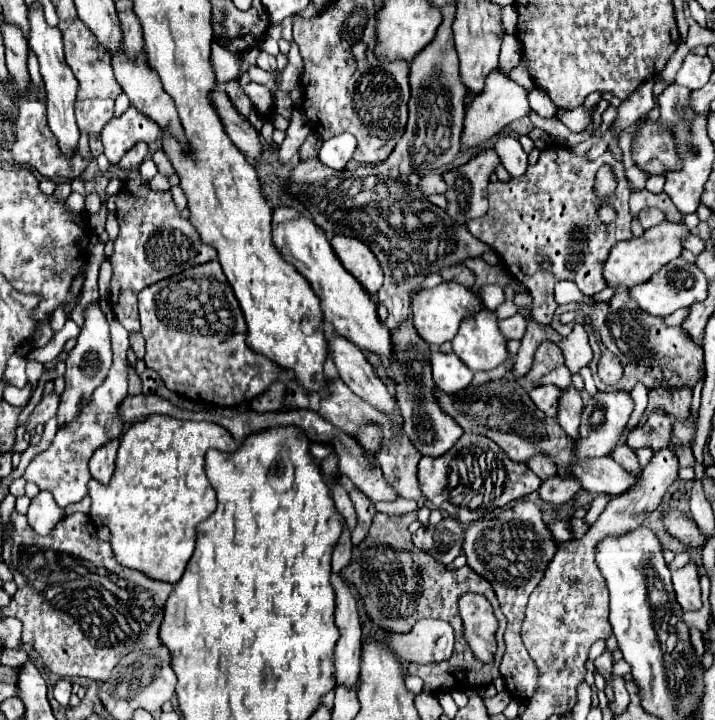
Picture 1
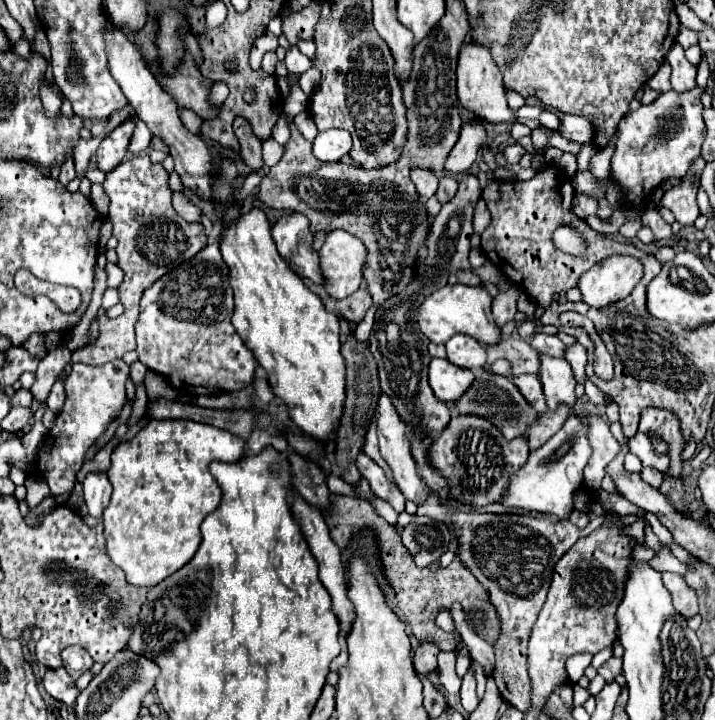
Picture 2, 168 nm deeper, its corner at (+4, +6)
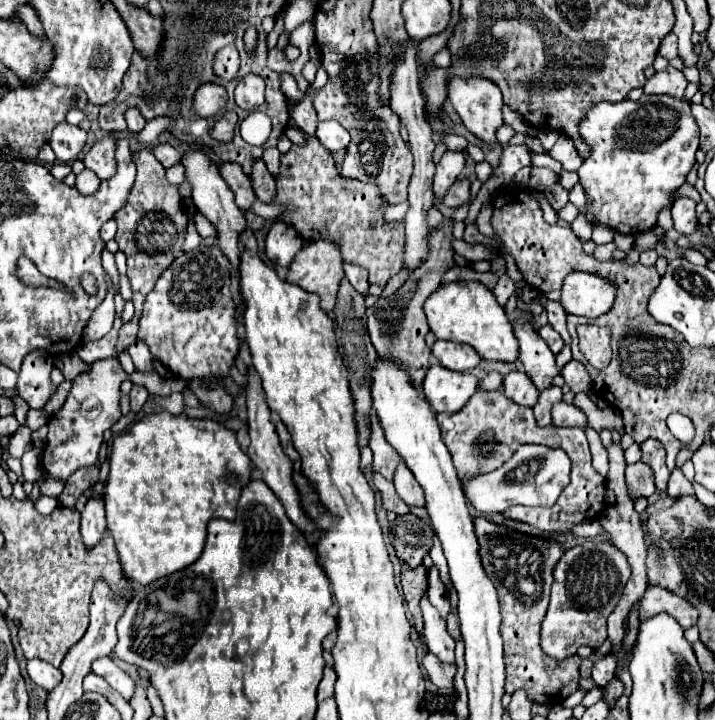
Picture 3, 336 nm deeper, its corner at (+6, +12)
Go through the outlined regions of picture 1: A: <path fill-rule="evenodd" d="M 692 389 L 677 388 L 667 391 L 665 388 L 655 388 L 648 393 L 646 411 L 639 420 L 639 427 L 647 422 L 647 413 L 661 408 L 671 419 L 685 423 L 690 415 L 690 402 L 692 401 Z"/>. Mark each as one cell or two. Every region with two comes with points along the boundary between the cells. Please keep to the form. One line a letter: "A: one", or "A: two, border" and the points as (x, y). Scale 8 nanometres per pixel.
A: one

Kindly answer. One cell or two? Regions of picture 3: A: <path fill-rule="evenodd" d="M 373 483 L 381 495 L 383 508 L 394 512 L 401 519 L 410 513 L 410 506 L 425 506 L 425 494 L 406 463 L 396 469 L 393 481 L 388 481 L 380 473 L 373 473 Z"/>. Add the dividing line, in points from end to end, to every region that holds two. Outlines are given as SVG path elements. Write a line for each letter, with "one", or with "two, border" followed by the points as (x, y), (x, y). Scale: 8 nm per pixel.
A: two, border (393, 481), (396, 494), (409, 507)

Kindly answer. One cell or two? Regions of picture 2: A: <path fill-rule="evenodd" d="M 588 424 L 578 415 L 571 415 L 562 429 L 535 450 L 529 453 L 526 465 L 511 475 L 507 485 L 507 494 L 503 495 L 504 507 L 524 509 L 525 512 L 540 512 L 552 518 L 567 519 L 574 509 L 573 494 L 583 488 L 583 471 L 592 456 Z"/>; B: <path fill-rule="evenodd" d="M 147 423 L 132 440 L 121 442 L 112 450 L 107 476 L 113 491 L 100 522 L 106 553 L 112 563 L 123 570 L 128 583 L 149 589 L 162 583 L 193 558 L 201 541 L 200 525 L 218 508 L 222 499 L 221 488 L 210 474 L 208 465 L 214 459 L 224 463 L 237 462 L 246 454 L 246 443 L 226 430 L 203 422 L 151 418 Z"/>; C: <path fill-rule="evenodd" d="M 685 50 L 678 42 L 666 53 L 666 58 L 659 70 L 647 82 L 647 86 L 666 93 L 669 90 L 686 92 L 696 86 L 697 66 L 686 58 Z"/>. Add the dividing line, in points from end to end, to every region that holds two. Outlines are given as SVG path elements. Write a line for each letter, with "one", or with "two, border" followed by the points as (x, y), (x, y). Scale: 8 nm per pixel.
A: one
B: one
C: two, border (665, 59), (670, 67), (669, 79), (672, 89)

